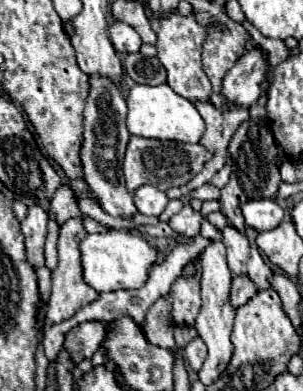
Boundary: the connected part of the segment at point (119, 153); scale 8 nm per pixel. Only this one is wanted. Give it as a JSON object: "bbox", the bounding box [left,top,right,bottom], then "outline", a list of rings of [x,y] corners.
{"bbox":[81,77,137,217],"outline":[[[89,77],[89,97],[85,107],[85,133],[83,133],[83,149],[81,161],[85,171],[85,183],[99,197],[99,205],[105,213],[113,217],[133,217],[137,207],[133,203],[133,195],[125,187],[125,175],[121,171],[125,147],[129,143],[129,131],[125,127],[127,105],[121,95],[119,85],[111,83],[105,77]]]}

